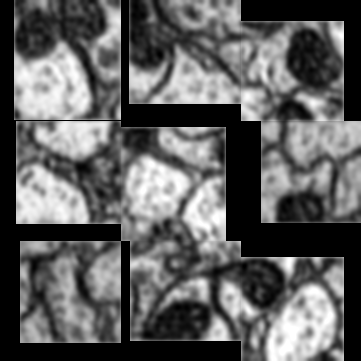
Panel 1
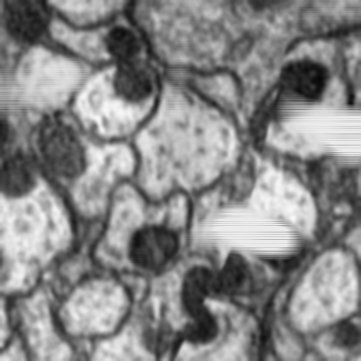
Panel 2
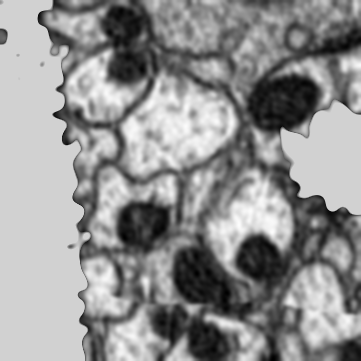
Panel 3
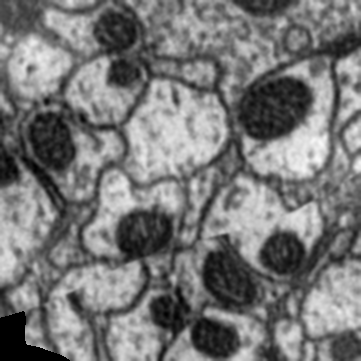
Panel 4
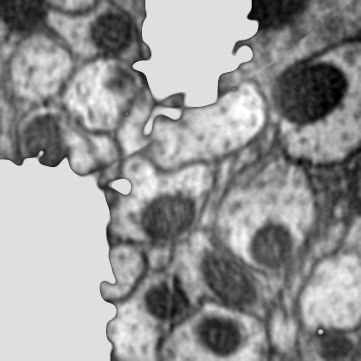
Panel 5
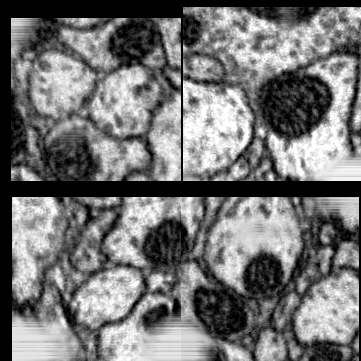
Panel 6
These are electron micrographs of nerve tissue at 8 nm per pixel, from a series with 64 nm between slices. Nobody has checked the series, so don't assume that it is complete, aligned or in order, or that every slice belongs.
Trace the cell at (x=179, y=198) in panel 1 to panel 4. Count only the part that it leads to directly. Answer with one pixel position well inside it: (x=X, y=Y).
(x=37, y=71)

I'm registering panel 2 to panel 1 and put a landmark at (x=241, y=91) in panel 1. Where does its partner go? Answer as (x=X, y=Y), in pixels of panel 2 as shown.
(x=134, y=328)

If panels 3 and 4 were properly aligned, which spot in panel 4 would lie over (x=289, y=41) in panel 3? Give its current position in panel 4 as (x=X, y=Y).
(x=286, y=43)

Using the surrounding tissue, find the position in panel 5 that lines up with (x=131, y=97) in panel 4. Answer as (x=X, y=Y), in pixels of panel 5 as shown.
(x=125, y=103)

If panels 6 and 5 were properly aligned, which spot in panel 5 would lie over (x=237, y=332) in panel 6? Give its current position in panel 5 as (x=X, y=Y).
(x=251, y=304)

